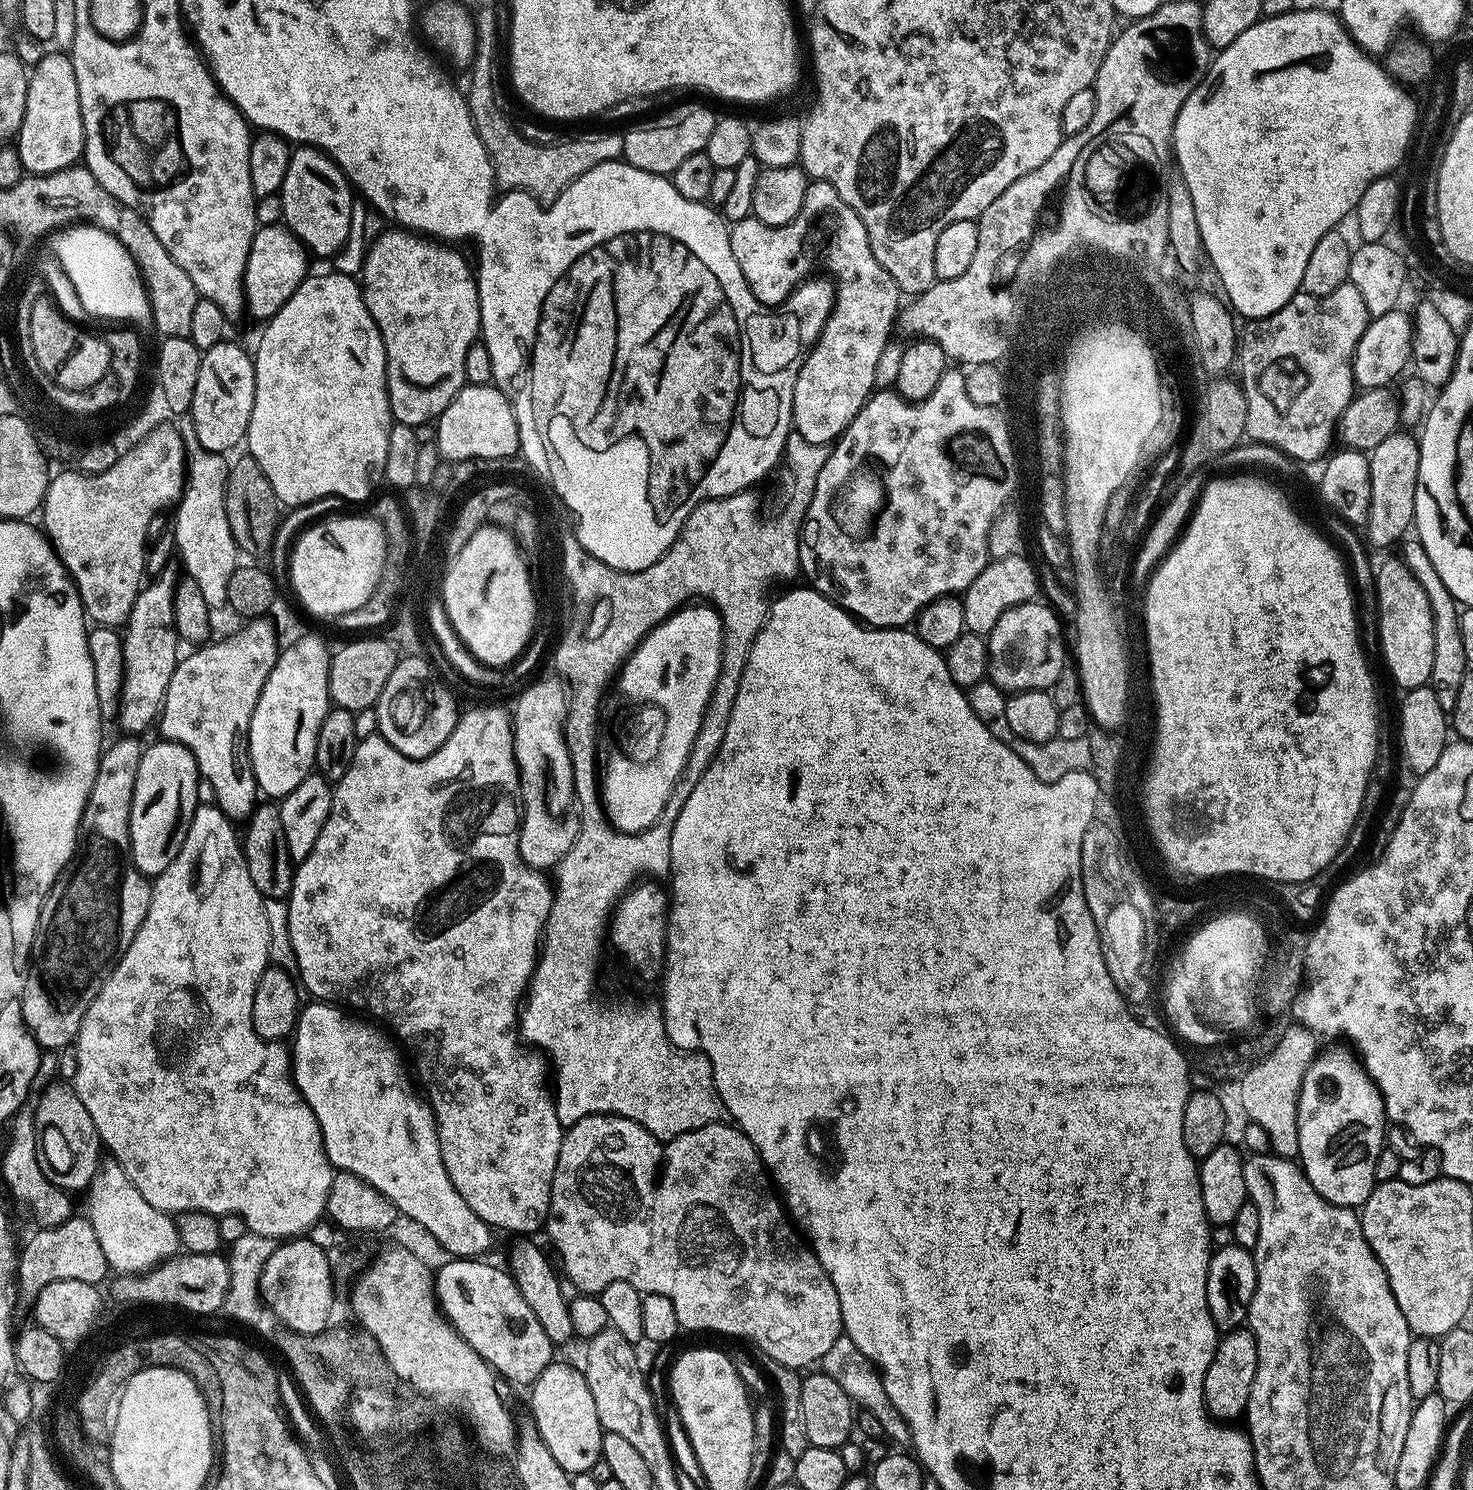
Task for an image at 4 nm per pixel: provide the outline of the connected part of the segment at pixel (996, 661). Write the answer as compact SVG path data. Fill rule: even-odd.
M1044 602L1019 604L1006 610L1006 614L1002 614L1002 618L998 618L994 630L989 632L986 637L988 648L987 679L990 683L1005 694L1042 692L1051 689L1059 674L1066 667L1064 640L1060 637L1060 622L1062 622L1061 617Z

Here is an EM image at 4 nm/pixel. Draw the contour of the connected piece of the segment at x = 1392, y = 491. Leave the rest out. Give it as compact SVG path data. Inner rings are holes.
M1397 430L1378 443L1368 456L1370 466L1370 510L1368 511L1367 543L1388 548L1404 531L1413 527L1416 518L1416 483L1420 465L1420 441L1408 430Z

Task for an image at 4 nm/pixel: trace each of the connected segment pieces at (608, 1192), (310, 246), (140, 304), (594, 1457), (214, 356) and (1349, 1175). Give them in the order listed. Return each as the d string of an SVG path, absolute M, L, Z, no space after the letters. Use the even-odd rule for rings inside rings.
M587 1116L587 1117L586 1117L586 1118L582 1118L582 1119L581 1119L581 1120L580 1120L580 1121L579 1121L579 1122L578 1122L578 1123L576 1123L576 1124L574 1124L574 1125L571 1125L571 1127L569 1127L569 1128L568 1128L568 1129L567 1129L567 1131L565 1131L565 1134L564 1134L564 1141L563 1141L563 1142L562 1142L562 1143L560 1143L560 1149L559 1149L559 1150L558 1150L558 1166L557 1166L557 1167L556 1167L556 1169L555 1169L555 1170L554 1170L554 1178L553 1178L553 1179L552 1179L552 1197L551 1197L551 1198L550 1198L550 1206L549 1206L549 1207L548 1207L548 1218L547 1218L547 1221L546 1221L546 1232L547 1232L547 1228L548 1228L548 1236L549 1236L549 1238L550 1238L550 1239L552 1239L552 1244L553 1244L553 1246L554 1246L554 1247L556 1247L556 1252L557 1252L557 1254L558 1254L558 1255L560 1255L560 1264L561 1264L561 1265L560 1265L560 1264L559 1264L559 1267L560 1267L560 1268L561 1268L561 1269L562 1269L562 1272L563 1272L563 1268L562 1268L562 1267L564 1267L564 1272L565 1272L565 1273L564 1273L564 1272L563 1272L563 1275L564 1275L564 1276L565 1276L565 1277L566 1277L566 1280L567 1280L567 1276L566 1276L566 1275L568 1275L568 1280L569 1280L569 1282L570 1282L570 1283L572 1283L572 1284L573 1284L573 1286L574 1286L574 1287L576 1287L576 1289L575 1289L575 1291L576 1291L576 1292L577 1292L577 1293L580 1293L580 1294L598 1294L598 1293L600 1293L600 1291L601 1291L601 1290L602 1290L602 1289L603 1289L603 1288L605 1288L605 1287L606 1287L606 1286L610 1286L610 1282L630 1282L630 1286L634 1286L634 1287L635 1287L635 1288L637 1288L637 1289L638 1289L638 1290L639 1290L639 1292L640 1292L640 1293L642 1293L642 1294L662 1294L662 1298L670 1298L670 1302L674 1302L674 1310L675 1310L675 1311L676 1311L676 1313L677 1313L677 1314L678 1314L678 1322L679 1322L679 1323L680 1323L680 1326L681 1326L681 1329L684 1329L684 1330L687 1330L687 1331L688 1331L688 1328L689 1328L689 1330L690 1330L690 1331L692 1331L692 1332L721 1332L721 1334L722 1334L722 1335L724 1335L724 1336L741 1336L741 1338L742 1338L742 1339L744 1339L744 1340L749 1340L749 1342L750 1342L750 1343L752 1343L752 1344L757 1344L757 1346L758 1346L758 1347L760 1347L760 1348L761 1348L761 1350L762 1350L762 1351L764 1351L764 1352L765 1352L765 1354L766 1354L766 1355L765 1355L765 1357L767 1357L767 1359L768 1359L768 1360L777 1360L777 1361L778 1361L778 1362L782 1362L782 1366L786 1366L786 1367L787 1367L787 1368L794 1368L794 1369L797 1369L797 1370L804 1370L804 1369L807 1369L807 1368L808 1368L808 1367L809 1367L809 1366L812 1366L812 1365L808 1365L808 1366L807 1366L807 1364L812 1364L812 1363L814 1363L814 1362L815 1362L815 1360L816 1360L816 1363L817 1363L817 1362L820 1362L820 1361L823 1361L823 1358L824 1358L824 1355L825 1355L825 1354L826 1354L826 1350L830 1350L830 1346L834 1346L834 1342L835 1342L835 1341L836 1341L836 1340L837 1340L837 1338L838 1338L838 1337L839 1337L839 1336L841 1336L841 1334L842 1334L842 1333L843 1333L843 1331L844 1331L844 1323L843 1323L843 1322L842 1322L842 1306L841 1306L841 1305L840 1305L840 1303L839 1303L839 1302L838 1302L838 1290L834 1290L834 1282L830 1282L830 1278L829 1278L829 1277L828 1277L828 1275L827 1275L827 1274L826 1274L826 1270L825 1270L825 1269L824 1269L824 1267L822 1267L822 1265L821 1265L821 1264L820 1264L820 1263L819 1263L819 1262L818 1262L818 1258L817 1258L817 1257L816 1257L816 1253L815 1253L815 1252L813 1252L813 1251L812 1251L812 1249L811 1249L811 1247L809 1247L809 1245L808 1245L808 1244L807 1244L807 1243L805 1243L805 1241L804 1241L804 1240L803 1240L803 1239L802 1239L802 1236L801 1236L801 1233L800 1233L800 1232L799 1232L799 1231L797 1231L797 1229L796 1229L796 1228L795 1228L795 1227L794 1227L794 1224L793 1224L793 1221L792 1221L792 1220L791 1220L791 1219L790 1219L790 1216L789 1216L789 1213L788 1213L788 1212L787 1212L787 1211L786 1211L786 1209L785 1209L785 1207L784 1207L784 1205L783 1205L783 1203L782 1203L782 1200L781 1200L781 1197L780 1197L780 1196L779 1196L779 1195L778 1195L778 1192L777 1192L777 1189L776 1189L776 1188L775 1188L775 1187L774 1187L774 1184L773 1184L773 1181L772 1181L772 1180L771 1180L771 1179L770 1179L770 1177L769 1177L769 1175L768 1175L768 1173L767 1173L767 1171L766 1171L766 1169L765 1169L765 1167L764 1167L764 1163L762 1163L762 1161L761 1161L761 1160L760 1160L760 1155L759 1155L759 1154L758 1154L758 1150L757 1150L757 1149L756 1149L756 1148L755 1148L755 1147L754 1147L754 1145L753 1145L753 1144L752 1144L752 1143L751 1143L751 1142L750 1142L750 1138L749 1138L749 1137L748 1137L748 1135L747 1135L747 1134L746 1134L746 1133L745 1133L745 1132L742 1132L742 1131L740 1131L740 1129L739 1129L739 1128L737 1128L737 1127L735 1127L735 1126L733 1126L733 1125L732 1125L732 1124L731 1124L731 1123L728 1123L728 1122L721 1122L721 1123L718 1123L718 1124L707 1124L707 1125L706 1125L706 1126L702 1126L702 1127L701 1127L701 1128L699 1128L699 1129L698 1129L698 1130L694 1130L694 1131L693 1131L693 1132L683 1132L683 1133L682 1133L682 1135L681 1135L681 1136L674 1136L674 1137L671 1137L671 1138L668 1138L668 1139L665 1139L665 1140L664 1140L664 1141L663 1141L663 1142L661 1142L661 1141L660 1141L660 1140L659 1140L659 1139L657 1139L657 1137L655 1137L655 1136L653 1136L653 1135L652 1135L652 1133L651 1133L651 1132L647 1132L647 1131L646 1131L646 1129L645 1129L645 1128L644 1128L644 1127L643 1127L643 1126L642 1126L642 1125L640 1125L640 1124L639 1124L639 1123L638 1123L638 1122L634 1122L634 1121L633 1121L633 1120L627 1120L627 1119L626 1119L626 1118L625 1118L625 1117L624 1117L624 1116Z
M297 147L278 195L284 211L282 220L288 231L296 235L313 257L335 257L350 234L354 189L331 156L318 148Z
M73 225L51 233L48 242L49 253L60 262L89 317L120 320L116 322L127 322L142 330L153 325L151 300L140 288L132 256L116 236L92 225Z
M553 1362L530 1385L532 1392L533 1421L549 1448L554 1461L569 1474L591 1472L594 1462L601 1460L600 1451L605 1431L600 1427L598 1410L594 1406L594 1394L590 1394L590 1386L586 1382L583 1371L579 1367L571 1368L568 1364Z
M221 342L202 353L191 411L198 442L207 451L223 454L230 453L239 440L241 443L247 437L256 397L256 366L249 349L247 352L228 343Z
M1355 1059L1344 1060L1340 1068L1336 1068L1336 1060L1324 1060L1324 1064L1313 1060L1304 1075L1298 1098L1298 1163L1314 1190L1318 1190L1326 1202L1356 1210L1363 1206L1366 1198L1370 1198L1378 1183L1374 1166L1378 1162L1378 1154L1386 1147L1384 1124L1384 1099Z

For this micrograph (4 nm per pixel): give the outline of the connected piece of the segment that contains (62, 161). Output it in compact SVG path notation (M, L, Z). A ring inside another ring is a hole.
M49 51L31 69L28 77L28 93L26 94L26 114L22 118L20 135L14 147L22 158L25 173L33 176L45 176L58 170L73 167L84 154L84 127L82 126L82 110L78 102L78 78L74 78L74 66L71 55Z

